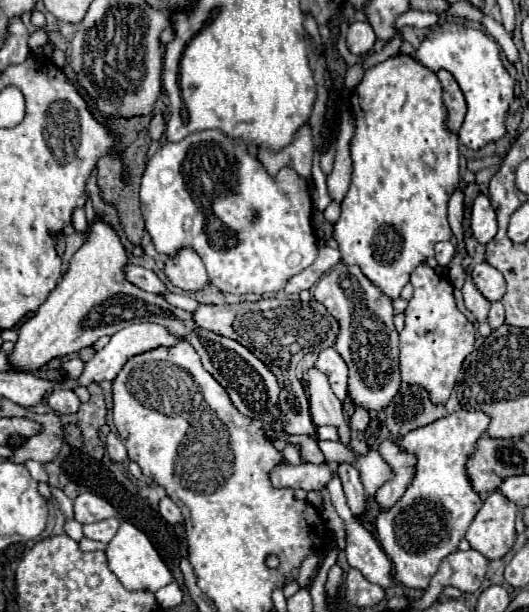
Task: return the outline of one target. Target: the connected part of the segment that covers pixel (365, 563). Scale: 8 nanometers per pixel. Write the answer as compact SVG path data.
M328 462L328 466L332 466L332 482L328 482L328 492L330 492L330 498L332 498L332 504L338 512L338 516L344 520L344 526L346 526L346 556L348 556L348 564L352 568L358 568L370 582L382 586L382 588L392 588L396 586L398 582L394 580L394 574L392 574L392 562L390 558L384 554L384 550L380 548L380 544L376 542L376 538L362 528L362 524L358 522L358 518L350 512L348 504L346 504L346 496L342 492L342 482L338 478L338 462Z

